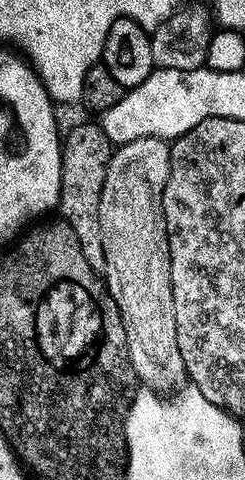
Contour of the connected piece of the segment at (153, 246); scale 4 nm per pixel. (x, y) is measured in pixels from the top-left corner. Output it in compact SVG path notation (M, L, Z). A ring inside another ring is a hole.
M143 136L119 145L106 166L106 182L102 182L102 198L98 202L98 222L102 226L104 251L102 279L117 303L126 332L129 360L137 379L147 389L159 392L173 391L174 380L183 381L187 377L185 363L178 348L168 257L168 231L164 228L164 211L160 205L168 177L169 162L169 141L160 140L157 136Z

